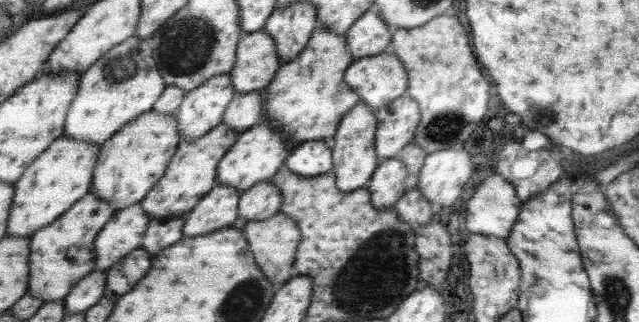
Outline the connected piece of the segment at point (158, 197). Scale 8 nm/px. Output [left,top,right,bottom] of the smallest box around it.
[141,122,239,220]

